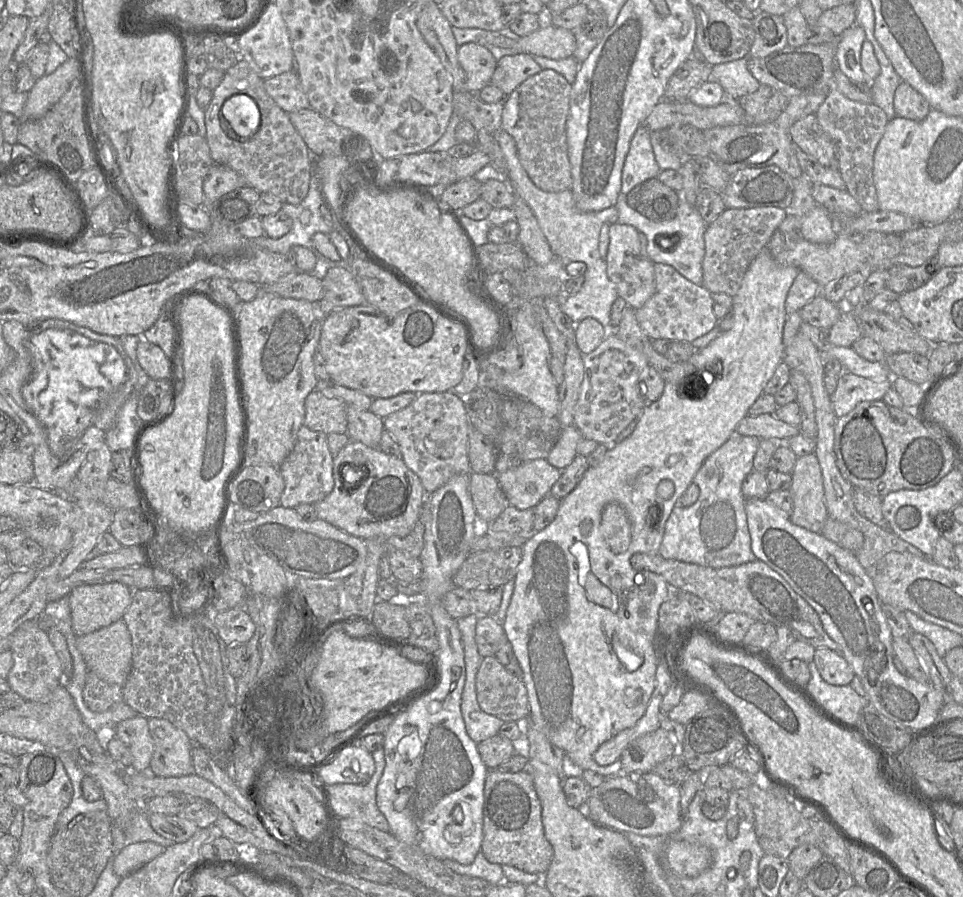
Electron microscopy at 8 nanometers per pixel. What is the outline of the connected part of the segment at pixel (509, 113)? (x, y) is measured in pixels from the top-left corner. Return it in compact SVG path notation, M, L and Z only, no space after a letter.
M542 69L523 81L504 100L501 129L515 140L520 163L529 178L536 187L546 192L572 188L566 137L571 90L571 84L562 74Z

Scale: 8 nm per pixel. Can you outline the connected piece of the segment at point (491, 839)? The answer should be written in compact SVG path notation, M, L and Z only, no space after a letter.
M490 769L484 785L483 840L480 849L486 860L544 875L551 864L553 848L545 837L541 811L533 777L528 771L512 773Z

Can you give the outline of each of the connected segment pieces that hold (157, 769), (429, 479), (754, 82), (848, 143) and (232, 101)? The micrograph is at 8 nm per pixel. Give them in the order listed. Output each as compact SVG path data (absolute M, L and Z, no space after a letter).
M163 718L148 719L154 745L149 773L159 777L181 777L194 774L191 750L193 742L181 729Z
M451 392L418 394L407 407L383 419L384 429L389 432L400 447L402 460L421 480L426 494L432 494L459 474L472 473L468 458L468 435L470 422L463 400Z
M747 56L712 66L710 80L708 81L715 81L722 86L726 100L738 100L759 89L760 83L747 68L749 58Z
M832 88L815 116L822 130L831 137L837 147L837 170L845 183L845 190L859 203L862 212L878 211L873 160L875 149L889 122L885 112L874 104L850 100L836 88Z
M235 94L228 98L221 108L221 113L227 120L227 133L231 131L240 139L251 137L260 126L259 107L247 94Z

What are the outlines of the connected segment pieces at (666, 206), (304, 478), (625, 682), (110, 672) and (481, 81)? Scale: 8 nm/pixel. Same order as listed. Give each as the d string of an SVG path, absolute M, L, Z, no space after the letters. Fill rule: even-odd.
M657 177L635 186L626 195L626 201L632 209L654 222L671 220L678 208L676 191Z
M303 425L297 433L292 451L278 467L285 484L279 506L295 508L300 504L314 505L328 496L334 487L333 461L334 456L329 450L327 435Z
M764 247L756 255L746 270L738 292L732 297L732 327L721 332L706 347L695 350L687 361L693 369L689 377L678 387L677 383L665 382L661 396L654 402L646 404L638 416L633 432L621 442L608 448L602 461L595 467L589 467L576 487L562 500L554 520L543 530L534 533L522 546L522 558L514 577L514 590L506 612L503 630L510 642L513 652L522 669L521 679L525 684L528 696L529 714L526 721L535 729L542 732L547 739L559 749L581 770L593 770L598 773L598 764L594 761L594 753L601 744L611 739L617 733L634 726L643 716L655 688L655 678L660 659L660 633L658 632L659 608L667 600L672 588L666 580L648 570L636 570L631 565L631 557L636 553L652 551L653 534L661 520L666 524L678 499L693 483L694 476L702 467L706 458L722 446L734 433L738 423L748 415L753 403L763 394L768 381L773 376L777 366L783 361L785 344L783 342L783 328L787 318L785 300L788 291L800 270L793 266L778 264L769 249ZM662 480L670 480L674 484L674 492L668 499L657 496L657 487ZM608 503L621 505L631 523L631 541L628 549L620 554L613 553L606 544L601 532L601 514Z
M122 619L92 633L77 636L75 645L88 670L109 684L124 686L131 670L132 643Z
M475 42L458 46L457 54L465 72L465 90L478 93L490 83L497 60L486 46Z

